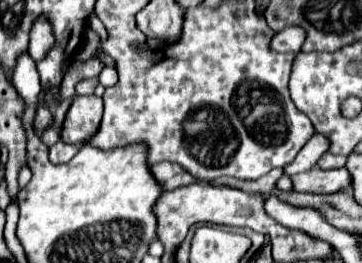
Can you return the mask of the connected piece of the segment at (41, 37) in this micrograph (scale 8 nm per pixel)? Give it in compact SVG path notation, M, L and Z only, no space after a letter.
M38 19L30 31L28 52L34 61L42 59L46 51L54 45L54 35L50 35L50 23L46 19Z

